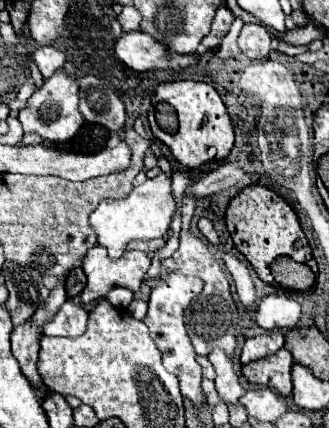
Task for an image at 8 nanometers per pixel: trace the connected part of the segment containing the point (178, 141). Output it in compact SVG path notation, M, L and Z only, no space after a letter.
M177 80L177 82L165 82L159 84L155 90L155 98L159 102L167 102L175 108L177 116L179 116L179 128L175 134L167 134L159 128L157 120L151 118L151 130L153 134L169 146L169 150L173 152L175 160L187 168L199 168L203 164L209 162L207 158L207 148L215 146L219 160L223 160L229 150L233 148L233 124L231 118L227 114L227 108L221 100L221 96L217 94L217 90L211 84L205 82L195 82L195 80Z

